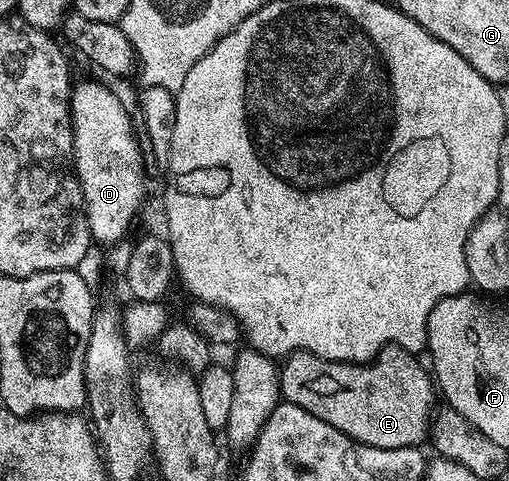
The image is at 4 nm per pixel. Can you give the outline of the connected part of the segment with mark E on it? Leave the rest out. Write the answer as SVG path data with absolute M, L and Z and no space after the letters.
M390 343L368 363L342 363L332 359L320 359L309 351L294 351L280 364L281 397L284 402L299 405L299 409L307 409L319 421L327 421L327 425L335 425L339 433L359 441L363 445L371 445L375 449L403 449L415 447L426 442L427 432L431 427L431 410L435 383L430 372L421 368L416 354L403 349L398 343Z

